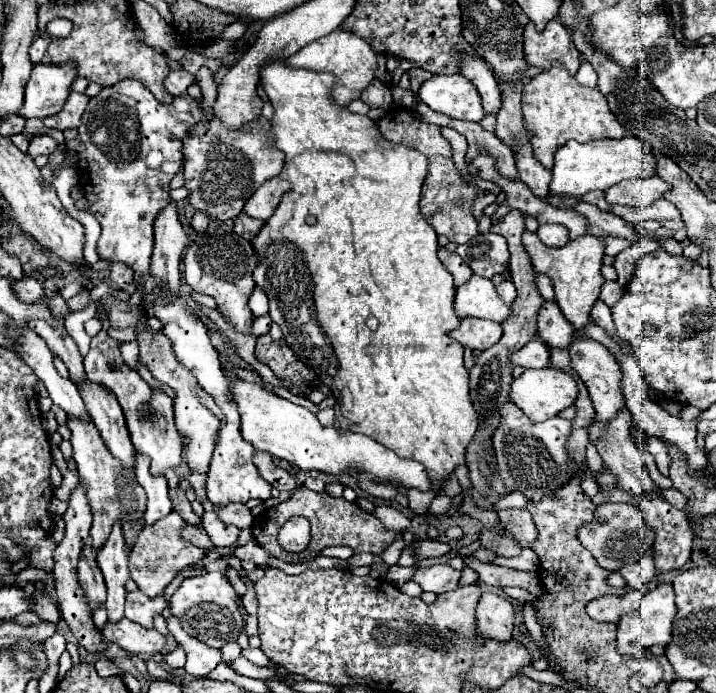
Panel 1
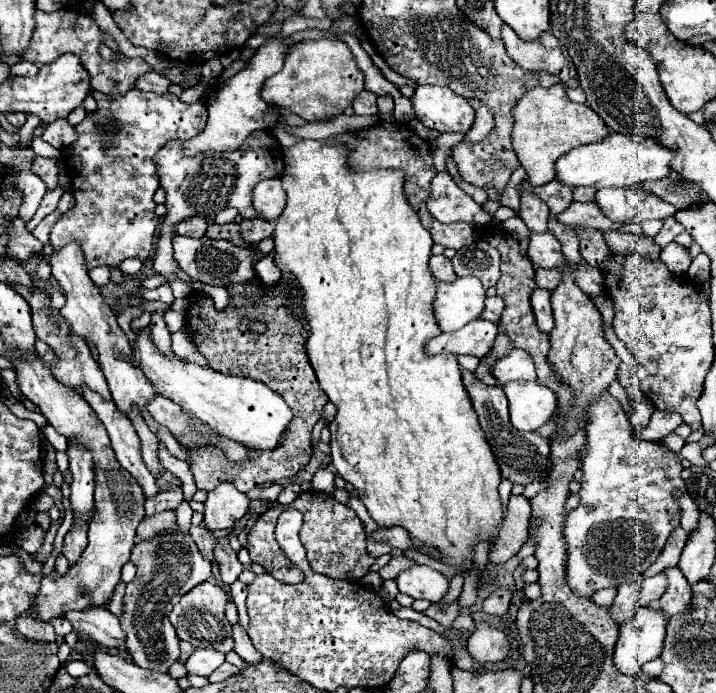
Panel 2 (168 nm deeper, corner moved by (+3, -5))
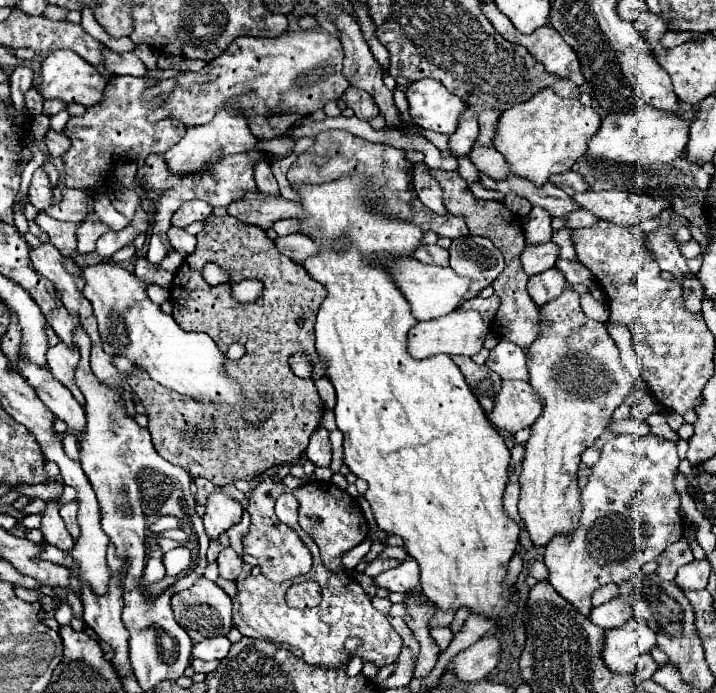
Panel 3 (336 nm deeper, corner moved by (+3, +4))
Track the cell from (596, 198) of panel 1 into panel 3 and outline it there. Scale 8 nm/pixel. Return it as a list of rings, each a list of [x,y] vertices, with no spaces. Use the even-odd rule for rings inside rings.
[[[569,170],[569,172],[563,172],[563,174],[551,176],[549,182],[553,182],[553,184],[559,186],[559,188],[563,188],[569,196],[587,190],[587,184],[583,182],[583,178],[581,178],[581,174],[579,174],[577,170]]]

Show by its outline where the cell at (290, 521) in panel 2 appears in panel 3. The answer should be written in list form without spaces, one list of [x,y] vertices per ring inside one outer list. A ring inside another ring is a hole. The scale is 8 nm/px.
[[[281,494],[275,504],[275,514],[281,522],[285,522],[289,528],[293,528],[299,538],[305,542],[305,546],[313,554],[313,568],[305,574],[295,578],[293,582],[281,582],[275,584],[263,574],[249,574],[243,582],[237,584],[237,602],[235,602],[235,616],[233,624],[243,636],[257,638],[257,640],[271,640],[277,646],[283,646],[291,650],[297,658],[311,666],[323,666],[323,668],[341,668],[351,662],[351,658],[359,656],[363,664],[373,662],[375,666],[383,668],[385,664],[391,664],[397,660],[401,652],[401,636],[393,630],[393,626],[387,622],[387,618],[377,612],[371,604],[371,598],[365,594],[365,590],[359,586],[359,582],[351,580],[347,574],[333,574],[329,572],[319,558],[319,548],[313,542],[309,534],[305,534],[297,524],[297,508],[299,502],[293,494]],[[305,580],[315,580],[321,586],[323,600],[319,606],[311,610],[295,610],[285,604],[285,592],[291,584],[299,584]],[[359,638],[361,646],[355,652],[345,650],[345,640]]]

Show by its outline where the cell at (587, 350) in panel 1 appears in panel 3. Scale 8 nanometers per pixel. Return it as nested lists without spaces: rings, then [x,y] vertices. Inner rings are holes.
[[[653,434],[635,436],[619,435],[601,448],[599,462],[591,468],[587,476],[587,486],[581,490],[581,518],[575,532],[555,536],[545,546],[543,562],[549,568],[551,586],[569,600],[581,614],[591,612],[591,594],[607,582],[623,582],[637,574],[645,562],[653,562],[669,544],[681,540],[683,536],[683,516],[681,516],[681,494],[675,490],[675,476],[679,474],[677,446]]]

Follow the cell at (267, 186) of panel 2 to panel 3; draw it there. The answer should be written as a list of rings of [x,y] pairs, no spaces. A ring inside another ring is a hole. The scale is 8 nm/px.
[[[259,162],[255,166],[255,184],[259,188],[261,194],[267,194],[267,196],[279,196],[279,188],[277,188],[277,180],[271,172],[271,166],[269,162]]]

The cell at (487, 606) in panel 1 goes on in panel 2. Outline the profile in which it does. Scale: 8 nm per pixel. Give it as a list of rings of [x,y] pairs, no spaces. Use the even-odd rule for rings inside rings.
[[[481,625],[475,629],[475,633],[471,633],[467,649],[469,655],[475,659],[475,665],[483,667],[485,663],[505,661],[509,655],[509,641],[501,629]]]

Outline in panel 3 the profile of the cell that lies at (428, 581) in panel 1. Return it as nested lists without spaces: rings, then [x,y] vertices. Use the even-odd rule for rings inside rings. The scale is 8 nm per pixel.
[[[405,558],[399,566],[375,576],[375,584],[387,588],[389,592],[407,592],[407,594],[423,594],[419,582],[419,564],[415,558]]]

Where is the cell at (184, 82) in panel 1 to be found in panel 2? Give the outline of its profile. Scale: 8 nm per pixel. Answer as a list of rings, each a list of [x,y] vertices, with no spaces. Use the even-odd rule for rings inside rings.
[[[155,71],[145,73],[145,75],[141,75],[141,77],[135,81],[135,89],[139,89],[139,91],[153,91],[153,93],[157,93],[157,95],[167,93],[169,85],[171,85],[171,81],[165,79],[165,77],[161,77],[161,75],[155,73]]]

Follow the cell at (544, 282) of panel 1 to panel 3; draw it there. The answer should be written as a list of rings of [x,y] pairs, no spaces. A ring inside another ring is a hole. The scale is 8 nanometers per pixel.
[[[559,260],[555,264],[555,268],[559,268],[565,276],[565,280],[569,284],[585,284],[585,286],[593,286],[595,284],[595,278],[593,274],[581,264],[581,262],[569,262],[569,260]]]

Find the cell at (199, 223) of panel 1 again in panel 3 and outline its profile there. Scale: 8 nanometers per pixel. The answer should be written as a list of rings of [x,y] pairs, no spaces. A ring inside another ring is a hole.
[[[203,200],[185,202],[185,204],[173,214],[173,226],[185,228],[185,226],[191,224],[191,222],[205,220],[205,218],[211,214],[211,210],[213,210],[213,208],[207,206],[207,202],[203,202]]]

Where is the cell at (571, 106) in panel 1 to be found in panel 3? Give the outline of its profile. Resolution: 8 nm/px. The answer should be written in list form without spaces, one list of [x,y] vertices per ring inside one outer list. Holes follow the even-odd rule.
[[[551,88],[539,90],[527,102],[515,104],[499,118],[495,134],[495,148],[511,164],[511,172],[543,186],[549,176],[571,170],[571,166],[585,154],[589,140],[599,132],[601,116],[595,108],[583,106],[577,98],[559,98]]]

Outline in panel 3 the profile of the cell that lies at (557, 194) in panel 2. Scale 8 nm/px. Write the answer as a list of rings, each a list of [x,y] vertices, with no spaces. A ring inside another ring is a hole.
[[[473,148],[471,150],[471,162],[479,168],[479,172],[487,174],[493,180],[507,180],[511,176],[509,162],[499,154],[495,148]]]

